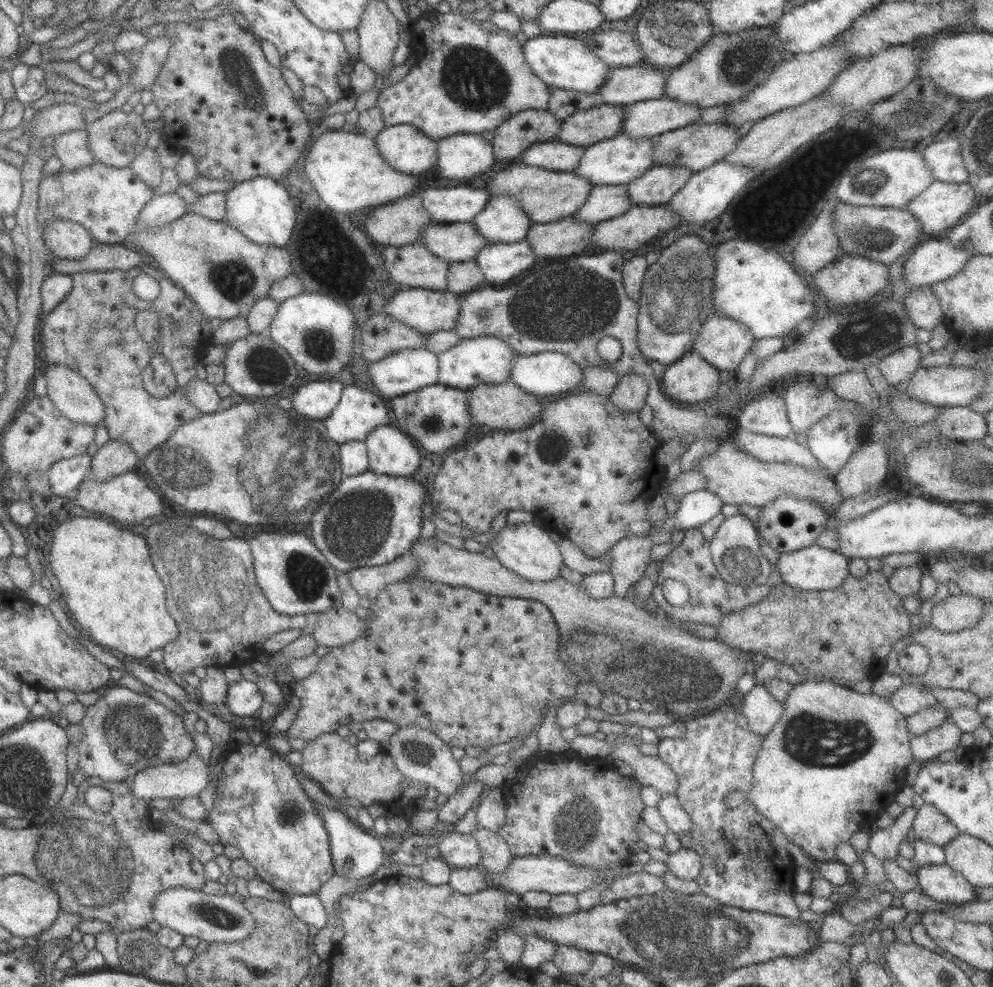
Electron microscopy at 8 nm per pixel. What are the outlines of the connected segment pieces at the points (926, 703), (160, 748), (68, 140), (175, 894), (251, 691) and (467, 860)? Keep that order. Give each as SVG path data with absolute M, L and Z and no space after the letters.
M902 684L893 692L888 701L904 717L911 716L925 708L938 706L939 703L929 689L919 685L906 684Z
M109 685L104 688L98 699L89 704L85 715L80 720L84 738L74 744L77 749L77 768L83 770L87 777L99 777L104 781L125 781L133 778L137 771L147 766L155 766L161 763L176 763L187 758L193 752L192 738L185 732L181 716L169 710L158 700L153 700L149 695L141 695L120 685Z
M85 129L69 131L53 138L53 155L59 159L61 170L73 172L96 162L87 148L88 133Z
M182 887L169 888L157 893L152 900L152 920L161 927L169 928L181 936L195 936L208 943L232 943L243 940L252 934L253 917L247 909L228 895L213 896L202 890L196 891Z
M242 678L228 685L223 703L233 716L255 717L263 701L257 685Z
M451 831L437 837L438 856L446 861L451 869L481 867L480 852L475 839L470 834Z

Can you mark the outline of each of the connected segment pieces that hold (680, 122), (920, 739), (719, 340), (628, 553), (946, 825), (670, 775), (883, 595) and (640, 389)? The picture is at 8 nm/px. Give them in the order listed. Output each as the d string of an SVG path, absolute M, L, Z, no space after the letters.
M667 96L640 100L625 105L624 109L625 119L620 133L629 138L655 138L663 132L694 123L702 112L697 105Z
M947 715L947 718L935 729L910 738L912 757L923 764L937 758L945 751L958 750L961 734L961 730Z
M711 314L702 322L692 350L720 372L735 371L745 353L752 348L754 336L746 326L725 315Z
M647 534L621 537L610 548L608 571L614 580L613 596L625 597L629 586L643 576L650 562L651 546L651 537Z
M925 802L916 810L912 829L915 839L942 847L959 833L957 827L949 822L946 815L932 804Z
M613 742L609 744L609 751L617 760L628 764L632 770L632 778L643 786L652 786L660 795L674 795L676 776L657 756L643 755L637 749L636 742Z
M868 571L863 577L857 578L848 574L839 586L825 592L805 592L781 582L770 588L765 600L745 606L739 612L721 616L719 624L714 625L717 631L714 640L731 648L777 660L791 667L802 678L831 681L851 688L856 682L873 680L883 673L885 660L893 644L913 630L909 622L910 615L903 610L901 599L889 589L888 579L879 571Z
M625 373L618 376L608 399L621 412L638 412L645 404L648 394L648 382L637 373Z

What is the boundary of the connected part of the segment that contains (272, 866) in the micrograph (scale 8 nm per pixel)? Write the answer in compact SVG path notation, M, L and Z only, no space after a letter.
M231 744L229 756L218 773L217 795L207 823L218 834L221 845L230 844L241 851L263 882L271 885L277 894L313 895L334 873L330 855L329 835L323 828L315 803L301 789L295 778L296 768L285 762L282 755L266 747L266 744Z

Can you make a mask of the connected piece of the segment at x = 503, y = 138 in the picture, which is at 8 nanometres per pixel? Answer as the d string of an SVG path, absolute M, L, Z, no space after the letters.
M528 109L512 114L495 130L491 140L494 159L517 158L534 143L555 139L559 124L560 120L548 111Z

